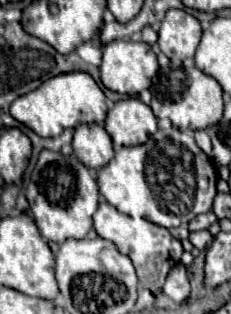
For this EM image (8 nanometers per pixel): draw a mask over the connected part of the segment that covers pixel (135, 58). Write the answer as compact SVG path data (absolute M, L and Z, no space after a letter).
M114 40L104 46L100 80L106 88L138 96L144 88L150 88L156 72L158 60L146 42Z

